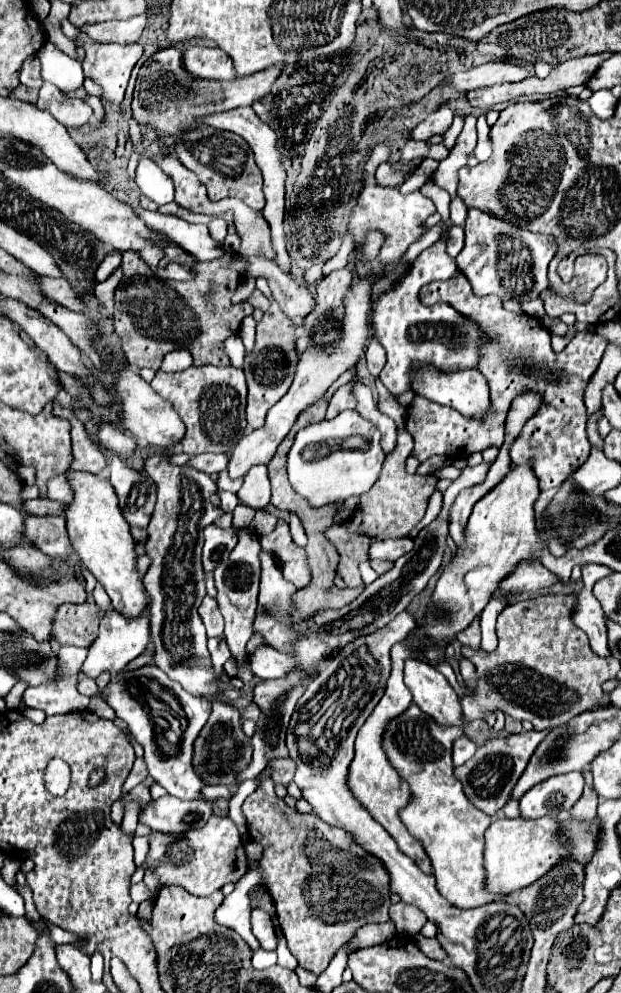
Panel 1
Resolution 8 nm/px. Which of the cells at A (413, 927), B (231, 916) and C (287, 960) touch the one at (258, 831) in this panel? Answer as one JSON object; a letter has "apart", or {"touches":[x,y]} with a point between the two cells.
{"A":{"touches":[388,913]},"B":{"touches":[261,873]},"C":{"touches":[290,950]}}

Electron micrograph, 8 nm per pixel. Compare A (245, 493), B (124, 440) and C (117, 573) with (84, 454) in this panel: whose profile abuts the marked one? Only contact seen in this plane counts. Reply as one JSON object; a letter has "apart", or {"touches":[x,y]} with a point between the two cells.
{"A":"apart","B":{"touches":[102,448]},"C":{"touches":[88,472]}}

